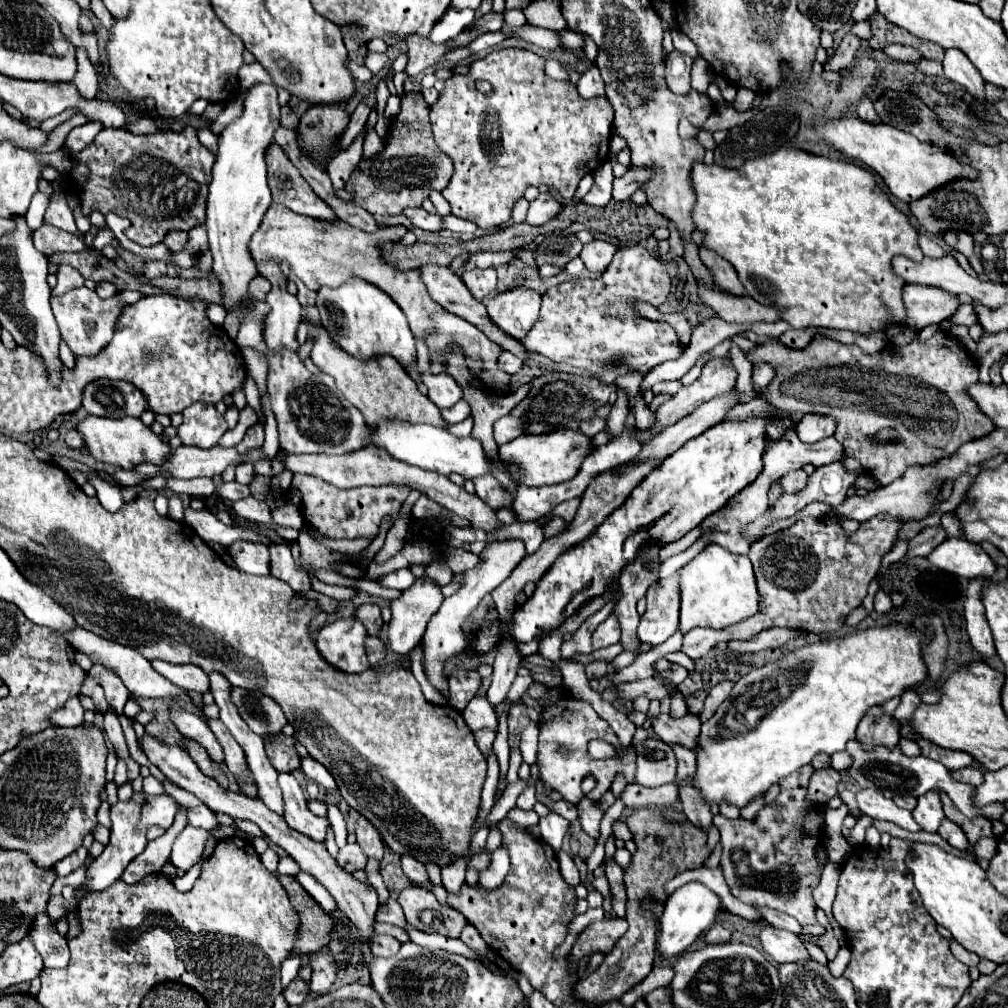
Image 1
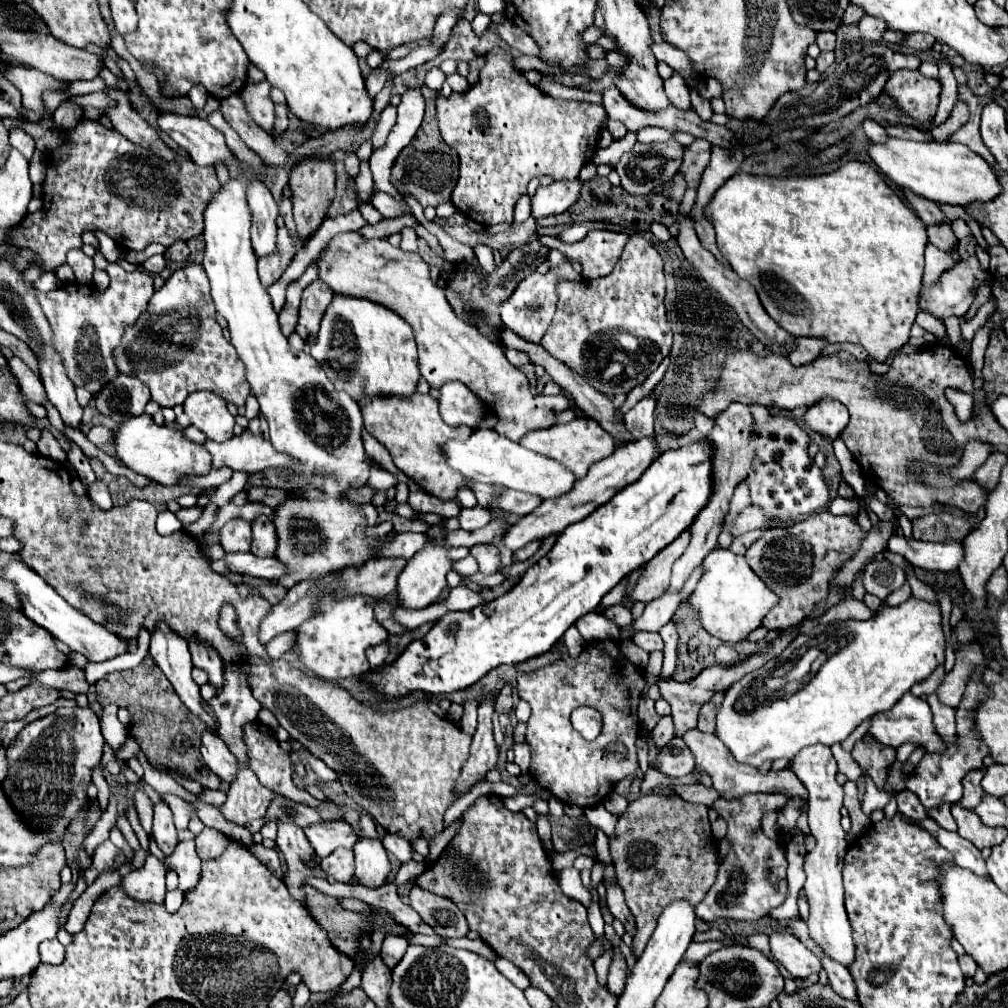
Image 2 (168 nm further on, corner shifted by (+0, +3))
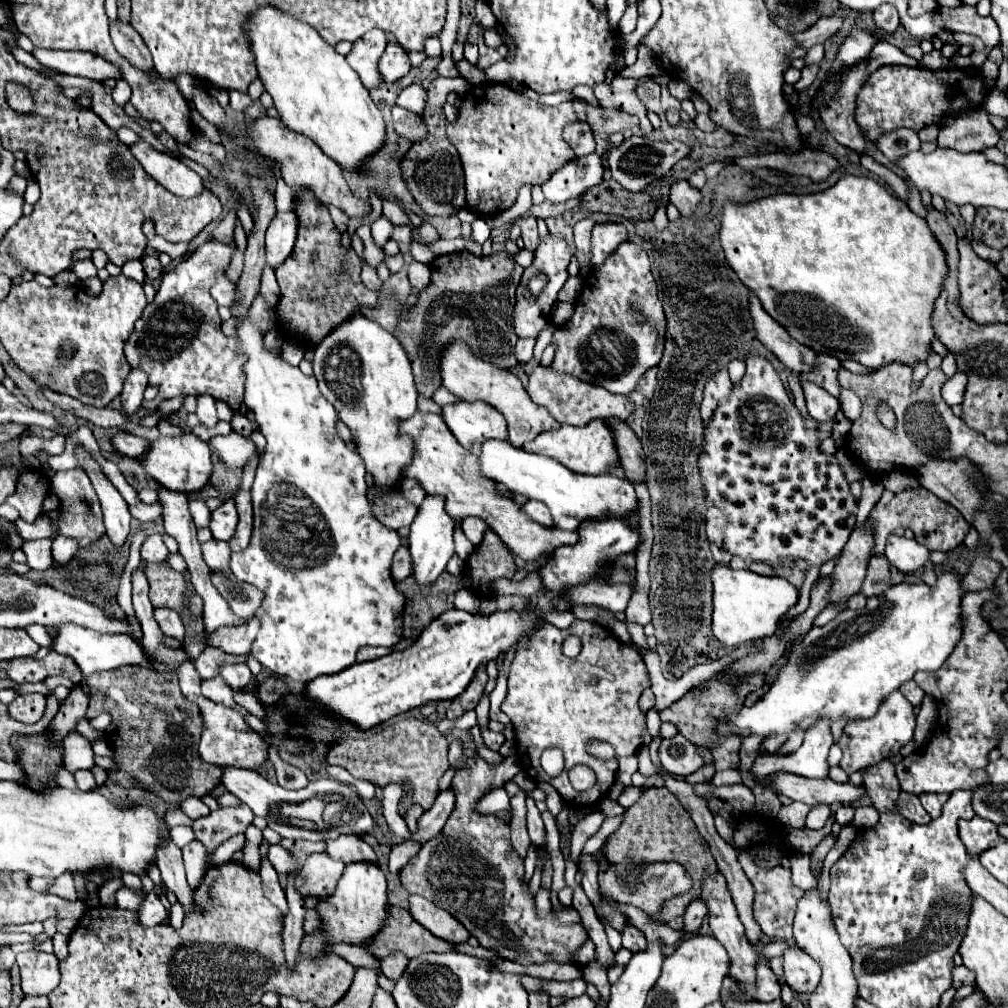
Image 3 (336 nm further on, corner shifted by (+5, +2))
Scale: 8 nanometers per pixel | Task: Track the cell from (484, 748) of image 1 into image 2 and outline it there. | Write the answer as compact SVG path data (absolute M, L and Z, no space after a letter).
M462 817L455 821L450 827L444 829L440 834L437 834L432 838L429 843L429 856L425 859L426 863L432 863L438 859L446 845L450 843L452 837L456 835L460 828Z

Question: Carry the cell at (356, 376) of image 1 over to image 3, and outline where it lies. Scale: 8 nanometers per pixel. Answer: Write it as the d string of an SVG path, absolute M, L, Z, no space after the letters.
M417 410L411 418L399 422L399 434L413 438L413 462L403 468L405 478L417 480L429 496L445 496L447 504L445 510L455 520L461 520L465 516L479 516L483 518L489 528L499 534L499 538L505 542L509 550L519 554L523 560L535 560L541 554L551 552L557 544L573 544L575 532L563 532L559 528L545 528L521 510L509 496L503 496L495 490L495 482L483 478L477 466L475 448L463 448L455 436L451 436L451 430L447 424L443 424L443 418L439 414L429 414Z

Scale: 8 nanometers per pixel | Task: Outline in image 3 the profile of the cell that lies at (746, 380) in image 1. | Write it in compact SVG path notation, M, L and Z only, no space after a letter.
M723 368L723 372L719 372L719 376L715 376L715 380L709 380L705 392L703 392L703 402L701 402L701 418L703 418L703 426L707 428L719 402L725 400L731 394L731 380L727 370Z

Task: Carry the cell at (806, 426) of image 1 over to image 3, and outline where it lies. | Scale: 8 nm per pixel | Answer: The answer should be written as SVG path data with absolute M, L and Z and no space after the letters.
M803 382L803 392L805 392L805 400L807 400L807 410L809 410L809 416L823 424L823 422L829 422L835 418L837 410L839 410L839 402L837 398L833 398L827 390L815 386L815 384L809 384L809 382Z

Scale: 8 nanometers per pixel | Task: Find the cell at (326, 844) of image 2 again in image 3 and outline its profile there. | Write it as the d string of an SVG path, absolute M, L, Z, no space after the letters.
M341 834L335 840L327 840L327 854L333 860L343 860L349 864L351 860L377 860L373 848L359 836L355 834Z

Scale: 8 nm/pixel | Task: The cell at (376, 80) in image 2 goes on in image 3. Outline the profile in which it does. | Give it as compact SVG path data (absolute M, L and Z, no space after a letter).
M391 40L379 60L379 74L381 74L381 80L385 84L391 84L399 78L403 78L407 72L411 70L411 64L409 64L409 58L405 54L405 50L395 42Z

